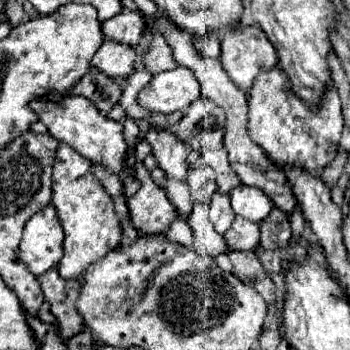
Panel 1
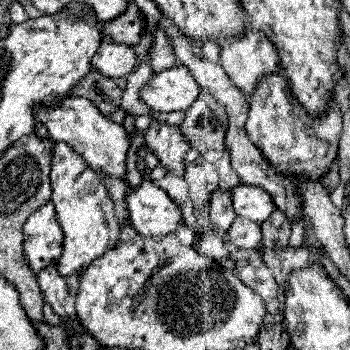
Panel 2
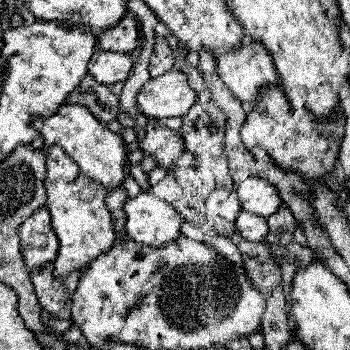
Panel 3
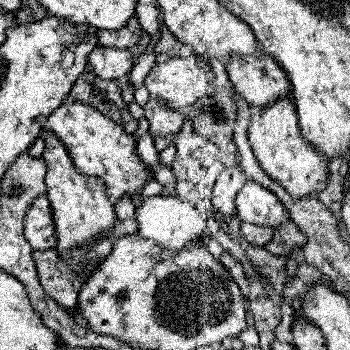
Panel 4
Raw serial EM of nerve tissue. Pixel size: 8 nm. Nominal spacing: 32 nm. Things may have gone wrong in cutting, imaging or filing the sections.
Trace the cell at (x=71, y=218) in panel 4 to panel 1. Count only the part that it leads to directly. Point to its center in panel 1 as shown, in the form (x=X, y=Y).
(x=86, y=212)

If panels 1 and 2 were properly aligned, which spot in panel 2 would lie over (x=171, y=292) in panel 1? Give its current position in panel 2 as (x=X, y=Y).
(x=171, y=292)

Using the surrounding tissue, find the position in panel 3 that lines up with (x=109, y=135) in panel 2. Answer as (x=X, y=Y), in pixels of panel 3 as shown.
(x=105, y=141)

